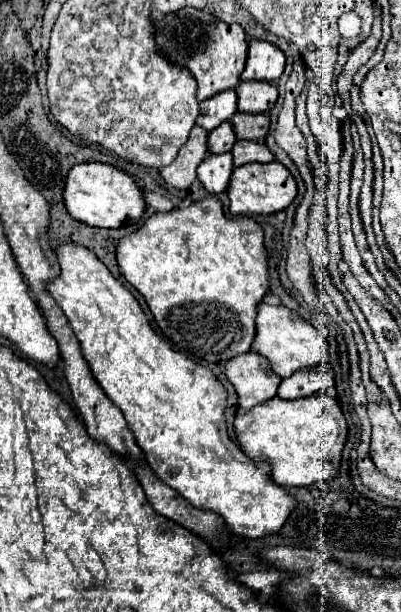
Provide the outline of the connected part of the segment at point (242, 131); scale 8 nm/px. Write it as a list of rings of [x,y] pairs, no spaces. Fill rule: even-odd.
[[[236,113],[232,117],[234,133],[238,139],[246,141],[262,141],[270,127],[270,117],[266,113]]]

